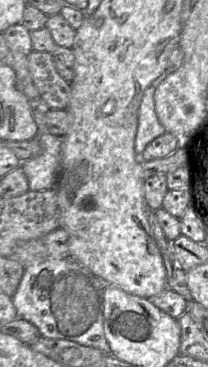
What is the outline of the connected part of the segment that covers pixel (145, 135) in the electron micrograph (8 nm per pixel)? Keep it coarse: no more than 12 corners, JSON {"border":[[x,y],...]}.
{"border":[[156,87],[143,93],[138,110],[135,152],[166,133],[154,102]]}

